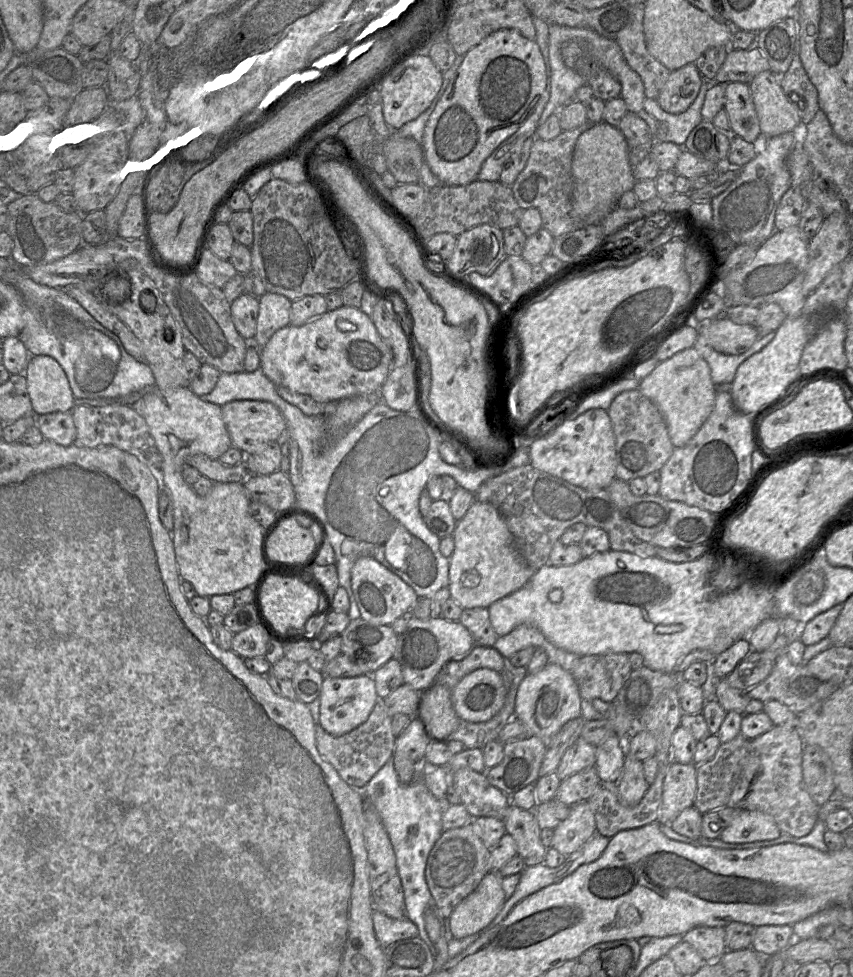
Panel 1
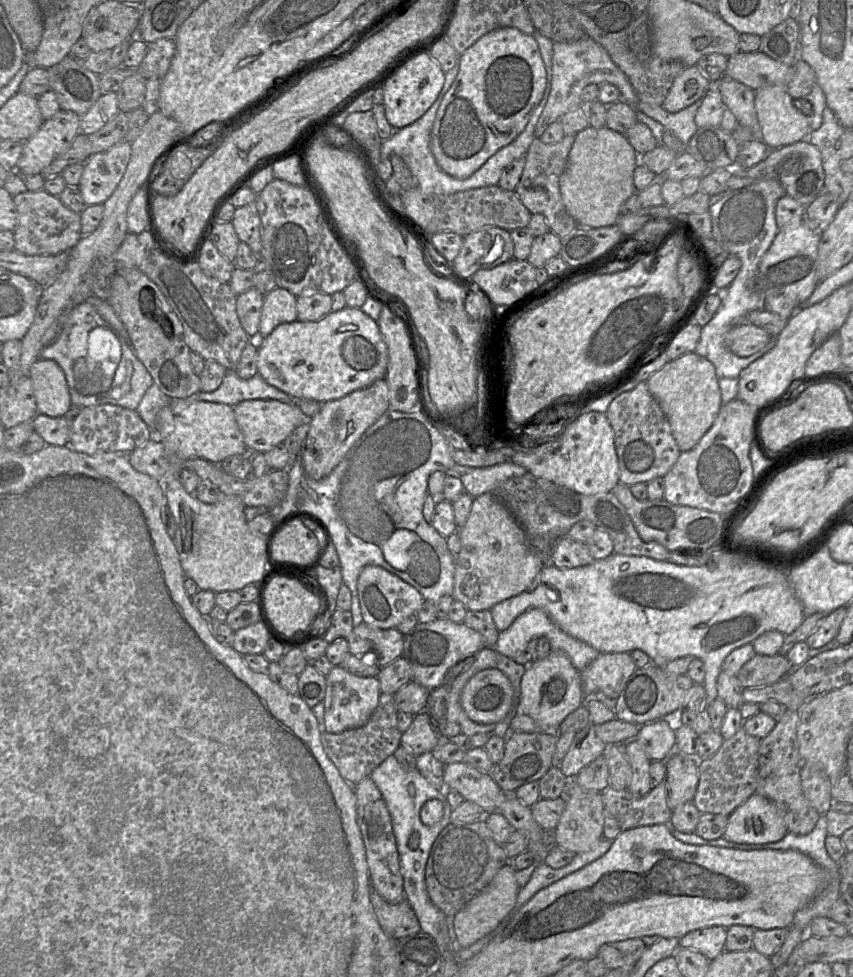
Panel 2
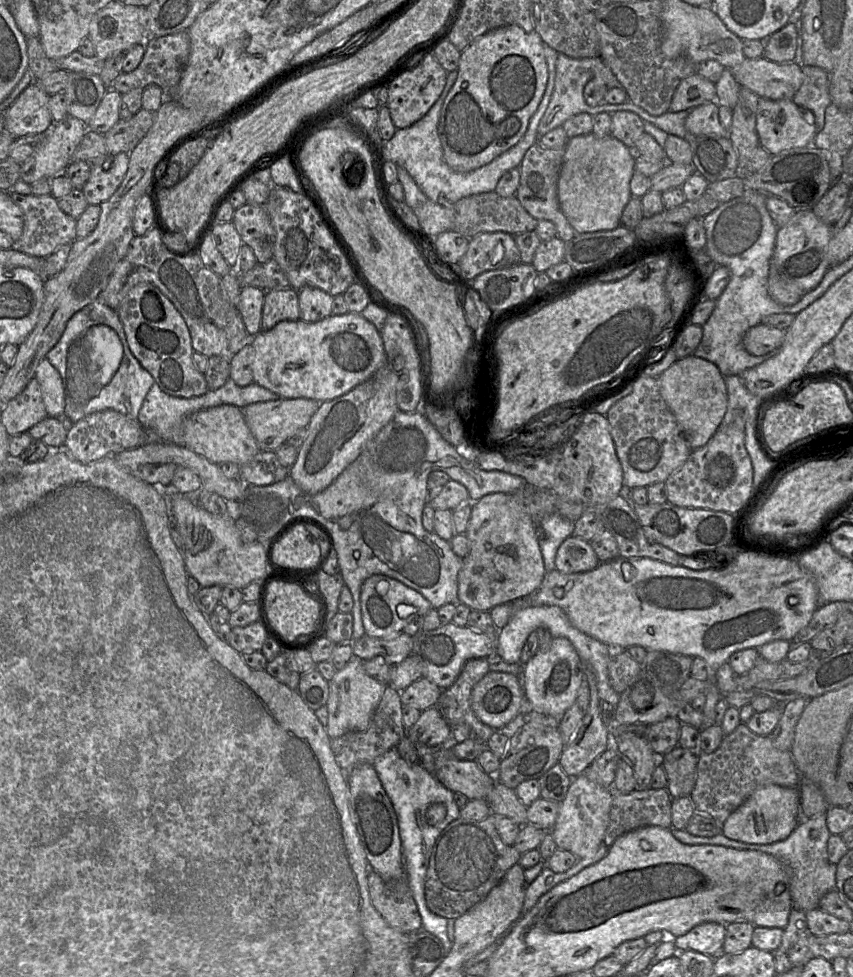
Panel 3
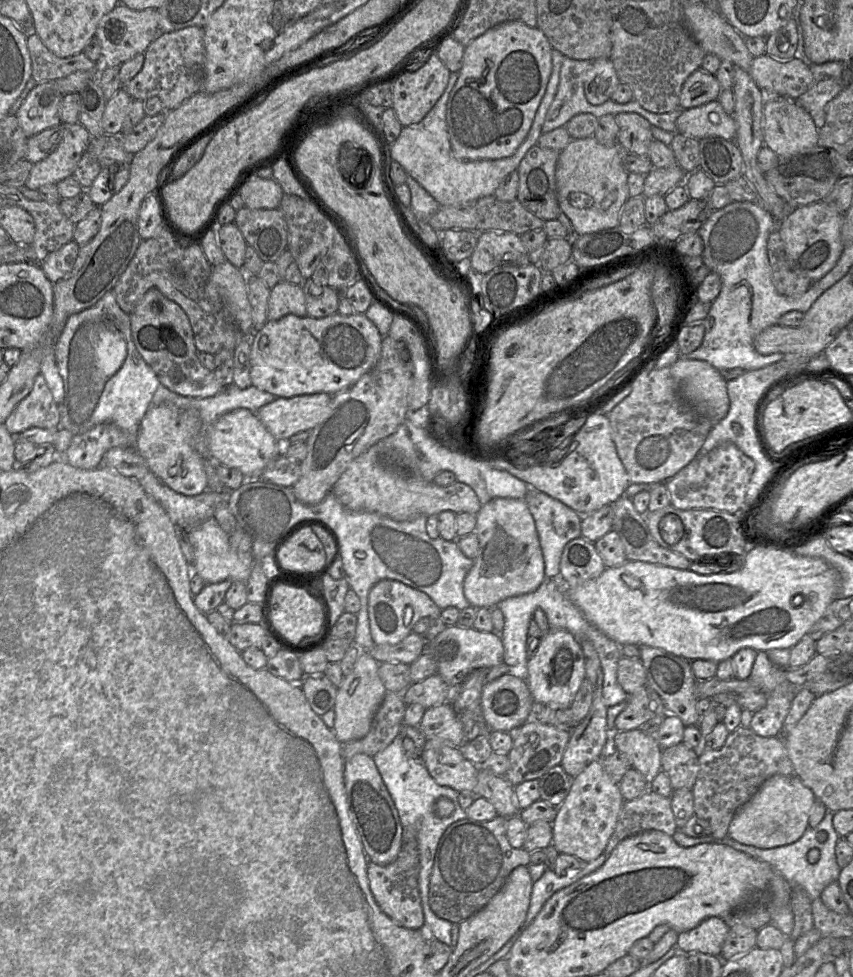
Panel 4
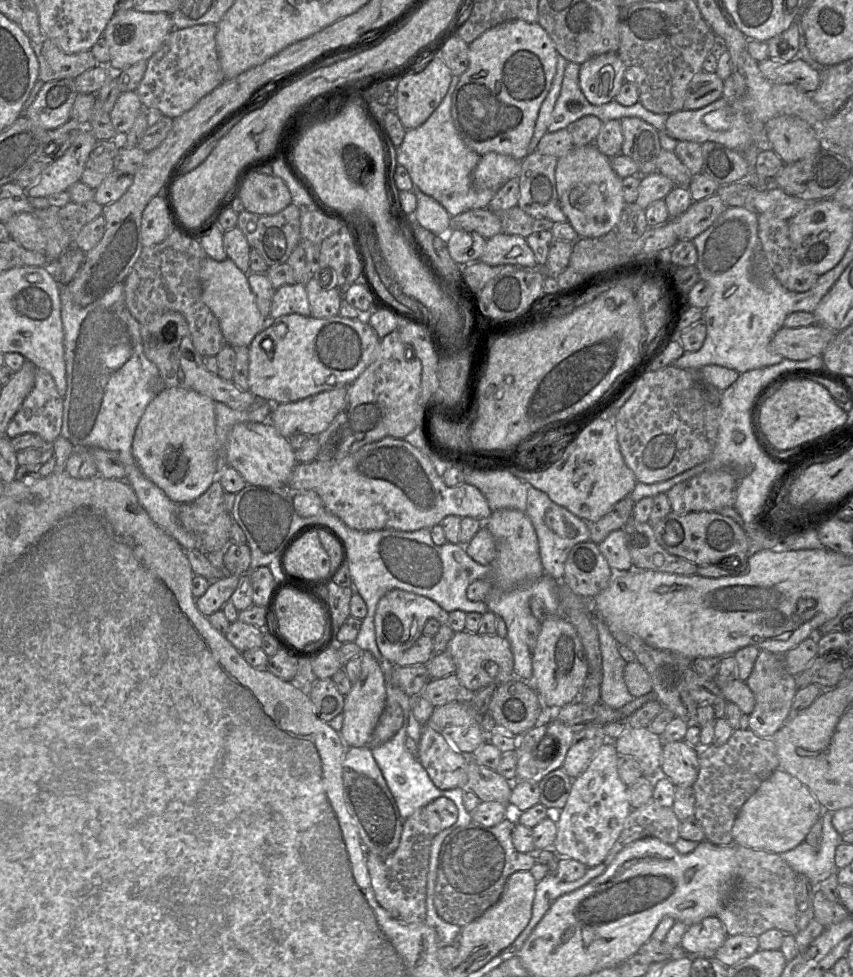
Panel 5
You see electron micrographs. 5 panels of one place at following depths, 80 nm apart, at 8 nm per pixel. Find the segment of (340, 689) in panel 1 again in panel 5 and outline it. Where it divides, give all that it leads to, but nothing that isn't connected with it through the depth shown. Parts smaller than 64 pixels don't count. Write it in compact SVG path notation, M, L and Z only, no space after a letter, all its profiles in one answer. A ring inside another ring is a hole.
M369 651L361 652L361 674L344 696L343 725L340 735L347 747L367 746L378 719L386 705L386 667L387 664L376 660Z

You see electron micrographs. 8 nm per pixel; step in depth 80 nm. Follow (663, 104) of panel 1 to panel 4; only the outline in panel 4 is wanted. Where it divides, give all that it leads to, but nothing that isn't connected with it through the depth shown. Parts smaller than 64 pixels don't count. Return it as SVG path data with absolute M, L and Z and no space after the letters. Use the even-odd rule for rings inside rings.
M699 69L691 74L682 86L680 108L691 109L718 100L721 92L716 76Z

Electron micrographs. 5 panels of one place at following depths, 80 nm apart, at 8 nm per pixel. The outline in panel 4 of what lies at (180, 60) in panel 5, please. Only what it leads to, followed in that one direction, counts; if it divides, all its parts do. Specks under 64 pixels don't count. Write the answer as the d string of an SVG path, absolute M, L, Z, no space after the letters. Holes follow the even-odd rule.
M187 27L160 33L144 52L141 71L128 83L122 85L132 99L145 101L158 97L165 110L178 108L185 100L202 90L205 80L205 32L203 27Z

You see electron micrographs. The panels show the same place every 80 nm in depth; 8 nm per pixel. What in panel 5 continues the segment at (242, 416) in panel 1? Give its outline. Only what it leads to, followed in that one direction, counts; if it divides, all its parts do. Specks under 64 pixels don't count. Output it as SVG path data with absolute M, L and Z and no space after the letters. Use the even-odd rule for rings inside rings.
M347 387L323 391L302 400L284 404L273 404L268 421L285 438L294 434L317 436L325 431L344 405Z

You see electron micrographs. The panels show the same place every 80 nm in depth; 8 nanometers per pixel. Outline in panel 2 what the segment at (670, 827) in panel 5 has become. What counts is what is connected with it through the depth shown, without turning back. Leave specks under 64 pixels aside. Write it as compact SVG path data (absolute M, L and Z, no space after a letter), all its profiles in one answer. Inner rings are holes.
M665 781L642 797L634 797L627 790L616 790L610 786L603 789L601 797L604 807L603 839L614 840L626 830L643 826L668 824L671 818L671 809L667 804L667 788Z

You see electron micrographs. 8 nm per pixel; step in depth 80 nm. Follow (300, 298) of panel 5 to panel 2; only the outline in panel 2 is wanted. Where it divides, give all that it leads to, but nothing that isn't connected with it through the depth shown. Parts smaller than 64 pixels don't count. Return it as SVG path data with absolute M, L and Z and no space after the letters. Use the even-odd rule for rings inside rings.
M276 287L264 295L260 316L259 337L264 338L282 323L297 320L297 296Z

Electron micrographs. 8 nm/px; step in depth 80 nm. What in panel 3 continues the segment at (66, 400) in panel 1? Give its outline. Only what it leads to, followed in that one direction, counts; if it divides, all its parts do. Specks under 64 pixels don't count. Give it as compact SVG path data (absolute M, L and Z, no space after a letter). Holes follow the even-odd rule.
M43 358L36 368L34 378L41 388L47 417L57 419L64 417L65 396L59 372L46 358Z

